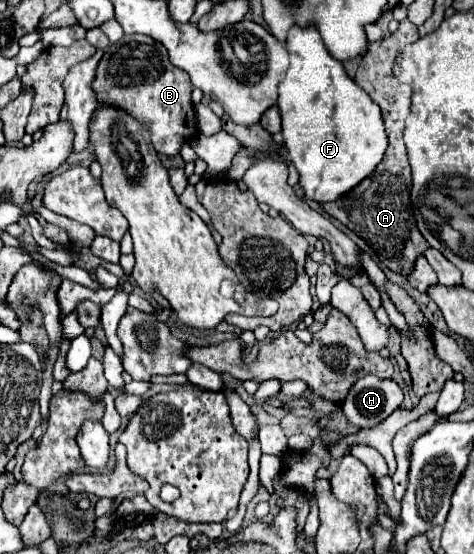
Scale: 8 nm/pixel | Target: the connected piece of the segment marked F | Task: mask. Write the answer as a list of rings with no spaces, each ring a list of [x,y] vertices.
[[[292,26],[286,50],[290,52],[290,68],[282,86],[278,86],[284,146],[300,174],[298,184],[304,190],[304,198],[318,204],[336,202],[382,162],[388,148],[384,120],[376,102],[354,84],[342,62],[330,58],[312,26]]]

